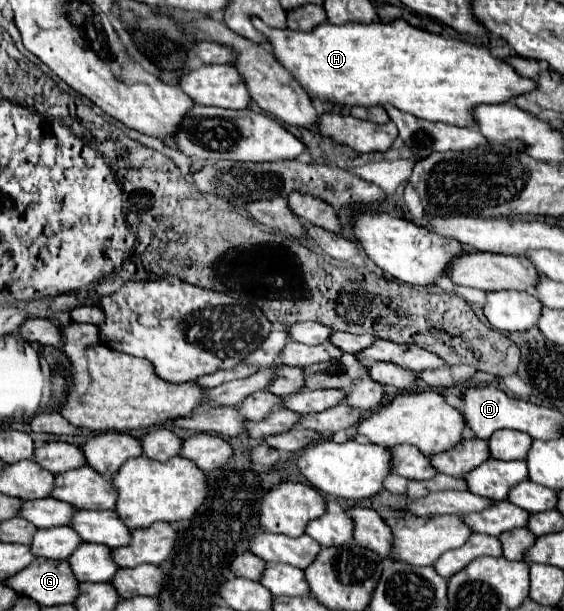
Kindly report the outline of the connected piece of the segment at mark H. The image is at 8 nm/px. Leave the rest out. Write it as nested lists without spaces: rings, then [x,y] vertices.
[[[250,17],[252,25],[266,35],[274,57],[288,69],[314,103],[344,107],[394,105],[396,109],[428,121],[450,125],[474,125],[472,109],[478,103],[504,103],[536,87],[532,79],[520,77],[504,61],[494,59],[488,47],[450,41],[412,27],[404,19],[390,23],[324,23],[312,31],[274,29]]]

